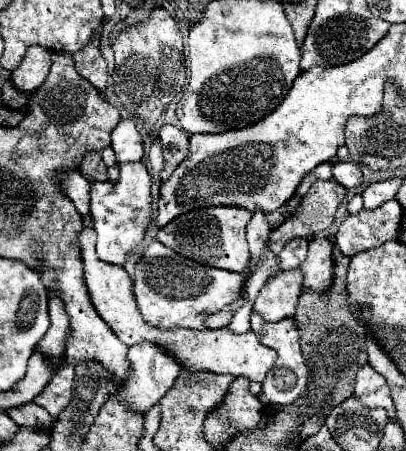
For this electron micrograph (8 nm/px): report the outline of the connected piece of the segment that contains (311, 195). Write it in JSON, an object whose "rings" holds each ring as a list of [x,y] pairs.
{"rings":[[[317,180],[309,188],[309,192],[301,198],[301,204],[297,206],[295,214],[269,234],[271,252],[279,254],[281,248],[291,238],[297,238],[297,236],[307,238],[329,228],[343,198],[345,198],[345,188],[339,186],[335,180],[329,180],[329,182]]]}

